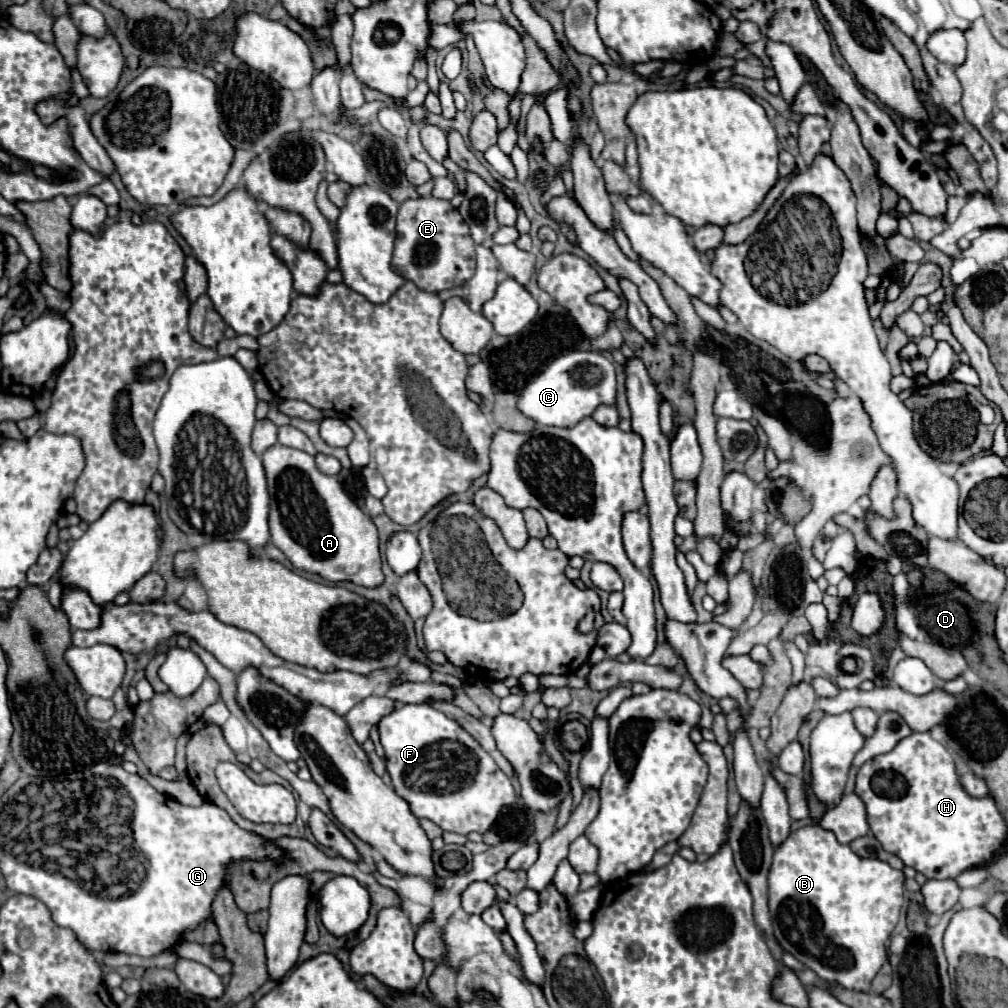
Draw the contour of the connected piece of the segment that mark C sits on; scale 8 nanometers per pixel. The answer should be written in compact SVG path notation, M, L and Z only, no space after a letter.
M574 350L556 358L542 374L538 374L522 392L518 408L538 424L556 426L556 428L574 428L600 404L616 402L616 370L610 360L598 352Z

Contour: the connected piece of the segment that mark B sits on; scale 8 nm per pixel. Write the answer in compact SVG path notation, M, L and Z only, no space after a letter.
M808 824L798 828L796 832L790 832L790 836L778 844L774 848L774 858L772 858L772 866L768 872L768 884L770 884L770 898L768 898L768 906L770 906L770 918L772 918L772 928L774 928L774 936L778 940L778 944L782 946L782 950L790 952L796 960L800 960L806 968L810 968L812 972L816 972L818 978L824 978L826 982L838 982L840 986L848 988L848 990L858 990L858 992L866 992L870 990L870 982L876 976L876 972L882 968L882 964L886 962L888 954L886 954L886 942L898 922L898 914L902 908L902 894L904 894L904 874L900 870L894 870L892 866L888 866L882 860L876 858L860 858L856 856L848 844L840 844L836 840L836 836L830 830L824 830L820 824Z

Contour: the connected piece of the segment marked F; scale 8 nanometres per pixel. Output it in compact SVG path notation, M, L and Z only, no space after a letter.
M406 704L402 708L396 708L378 722L378 734L380 734L380 744L384 748L386 770L392 778L392 786L396 794L410 804L410 810L418 820L422 818L432 820L446 832L484 834L496 822L500 810L516 802L512 780L500 770L500 766L480 746L480 742L474 740L454 720L444 716L444 712L432 708L430 704L418 704L418 706Z

